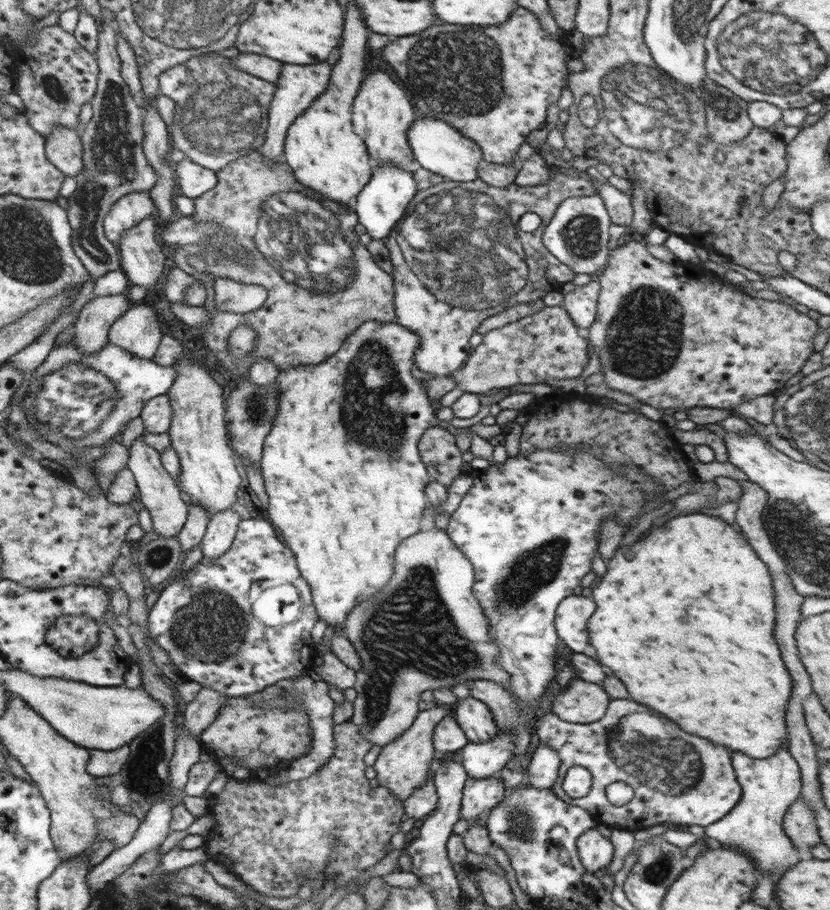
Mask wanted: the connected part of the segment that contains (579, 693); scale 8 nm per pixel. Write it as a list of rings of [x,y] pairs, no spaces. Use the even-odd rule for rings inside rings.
[[[578,678],[557,692],[553,713],[566,722],[590,724],[606,714],[610,701],[609,694],[601,684]]]

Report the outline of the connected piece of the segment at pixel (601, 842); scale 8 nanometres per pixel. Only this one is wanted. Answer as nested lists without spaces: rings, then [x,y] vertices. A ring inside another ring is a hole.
[[[598,829],[583,832],[577,838],[577,853],[589,873],[608,867],[614,852],[613,844]]]

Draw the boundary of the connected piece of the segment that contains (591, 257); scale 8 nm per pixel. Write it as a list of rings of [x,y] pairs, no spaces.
[[[594,196],[570,197],[563,200],[554,216],[546,225],[542,240],[544,246],[560,262],[567,264],[575,274],[592,274],[607,265],[610,250],[610,215],[602,197]]]

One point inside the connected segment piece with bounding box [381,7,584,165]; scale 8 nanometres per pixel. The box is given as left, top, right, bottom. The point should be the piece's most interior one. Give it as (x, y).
(495, 85)

